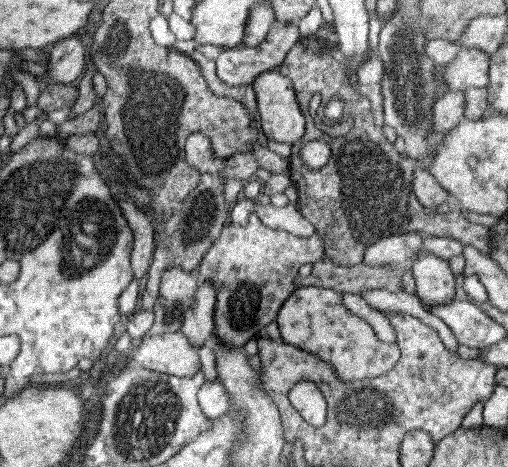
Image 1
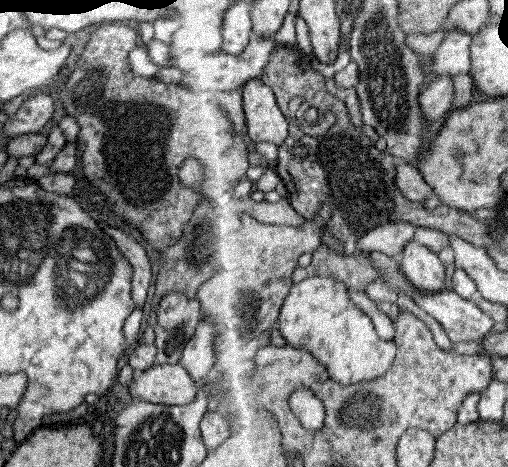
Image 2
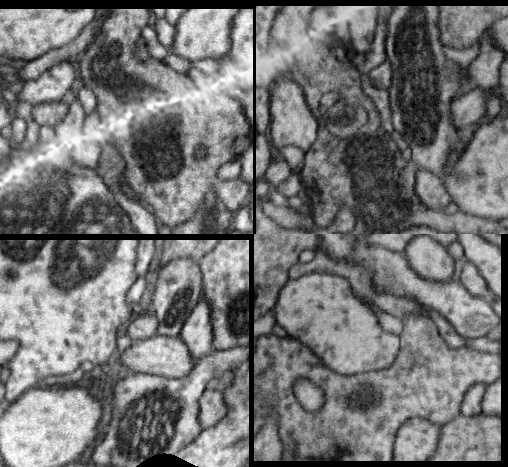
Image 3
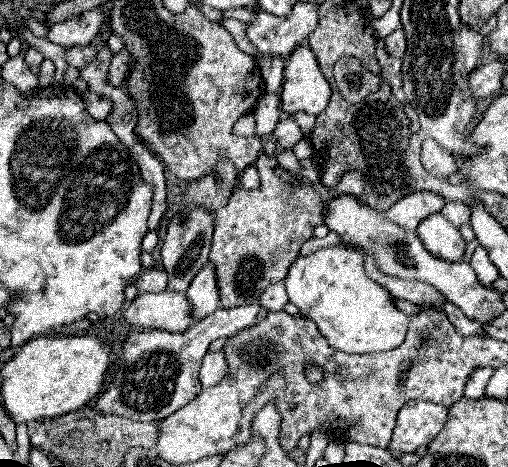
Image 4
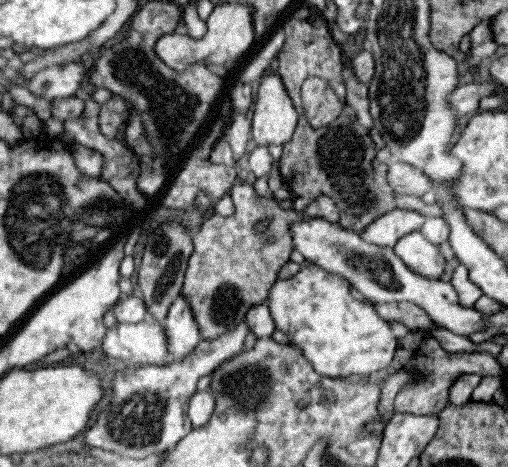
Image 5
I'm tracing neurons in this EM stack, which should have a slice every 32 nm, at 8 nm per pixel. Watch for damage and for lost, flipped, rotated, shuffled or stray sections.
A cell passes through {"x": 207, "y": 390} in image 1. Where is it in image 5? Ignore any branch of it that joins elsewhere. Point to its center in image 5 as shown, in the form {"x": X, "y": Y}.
{"x": 204, "y": 403}

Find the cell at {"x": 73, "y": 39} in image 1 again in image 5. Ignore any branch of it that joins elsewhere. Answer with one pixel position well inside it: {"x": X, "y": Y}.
{"x": 57, "y": 83}

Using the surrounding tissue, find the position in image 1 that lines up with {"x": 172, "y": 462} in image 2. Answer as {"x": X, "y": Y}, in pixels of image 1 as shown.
{"x": 165, "y": 432}

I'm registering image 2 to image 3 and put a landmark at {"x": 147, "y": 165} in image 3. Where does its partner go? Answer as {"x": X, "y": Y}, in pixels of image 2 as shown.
{"x": 128, "y": 191}

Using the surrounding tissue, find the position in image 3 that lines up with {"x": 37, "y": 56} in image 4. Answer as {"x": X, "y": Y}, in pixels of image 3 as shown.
{"x": 8, "y": 117}

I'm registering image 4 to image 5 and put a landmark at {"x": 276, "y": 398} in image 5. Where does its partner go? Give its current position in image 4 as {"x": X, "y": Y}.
{"x": 288, "y": 366}

